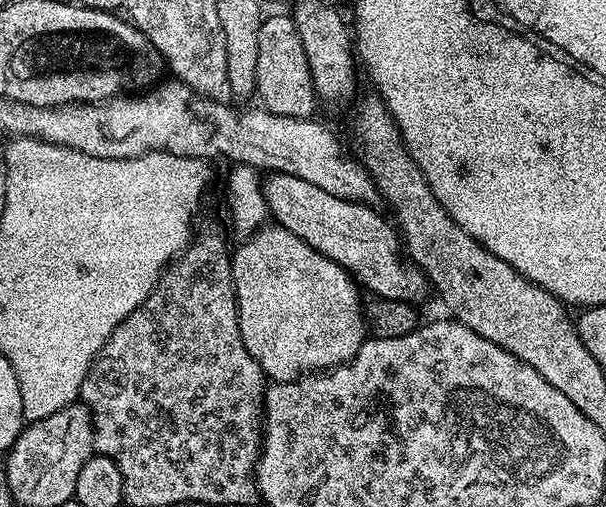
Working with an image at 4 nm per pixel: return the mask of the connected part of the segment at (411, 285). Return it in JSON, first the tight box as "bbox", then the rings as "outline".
{"bbox":[261,171,427,303],"outline":[[[276,171],[264,178],[261,190],[269,217],[276,224],[291,231],[291,235],[299,235],[299,239],[303,239],[307,247],[315,247],[319,255],[339,263],[366,294],[410,303],[424,299],[427,290],[425,274],[416,265],[407,263],[398,230],[388,220],[385,222],[374,206],[339,199],[307,183],[307,179]]]}

